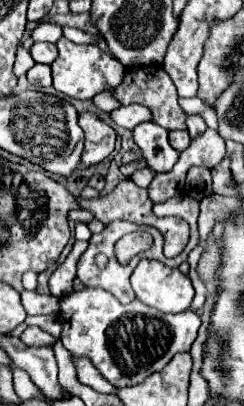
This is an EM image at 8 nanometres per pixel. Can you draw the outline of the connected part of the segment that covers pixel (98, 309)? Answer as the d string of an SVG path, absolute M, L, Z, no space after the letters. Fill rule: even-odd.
M82 289L72 291L60 297L60 313L58 321L62 321L62 345L76 357L90 357L94 367L116 387L130 387L142 383L150 373L160 371L166 363L180 351L190 351L200 327L200 315L192 309L182 313L160 313L140 301L132 301L122 305L118 299L108 295L104 289Z

